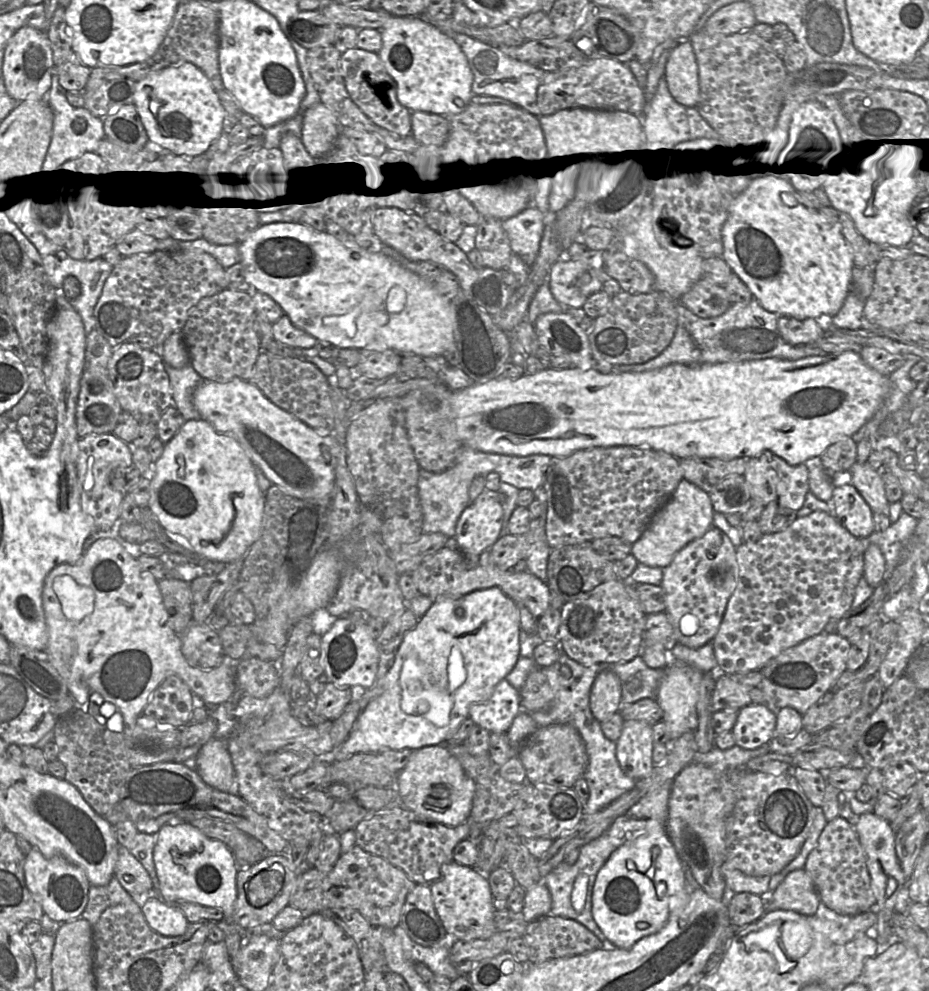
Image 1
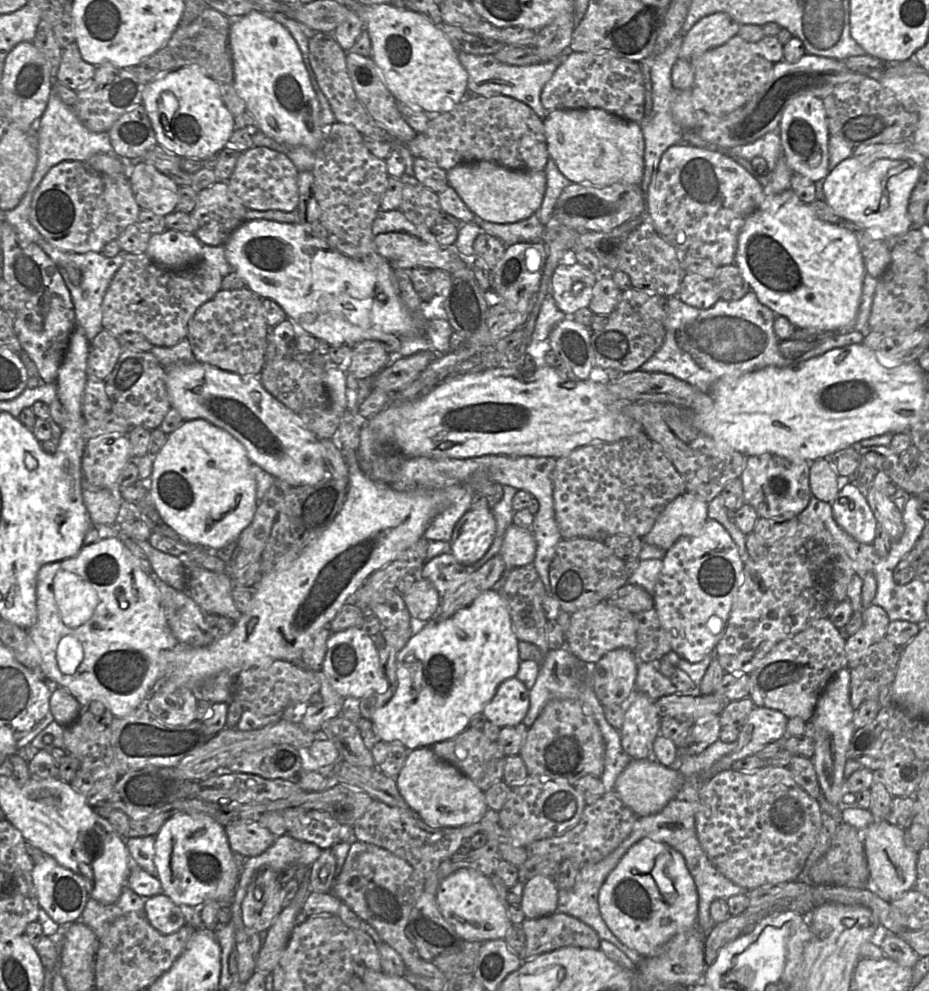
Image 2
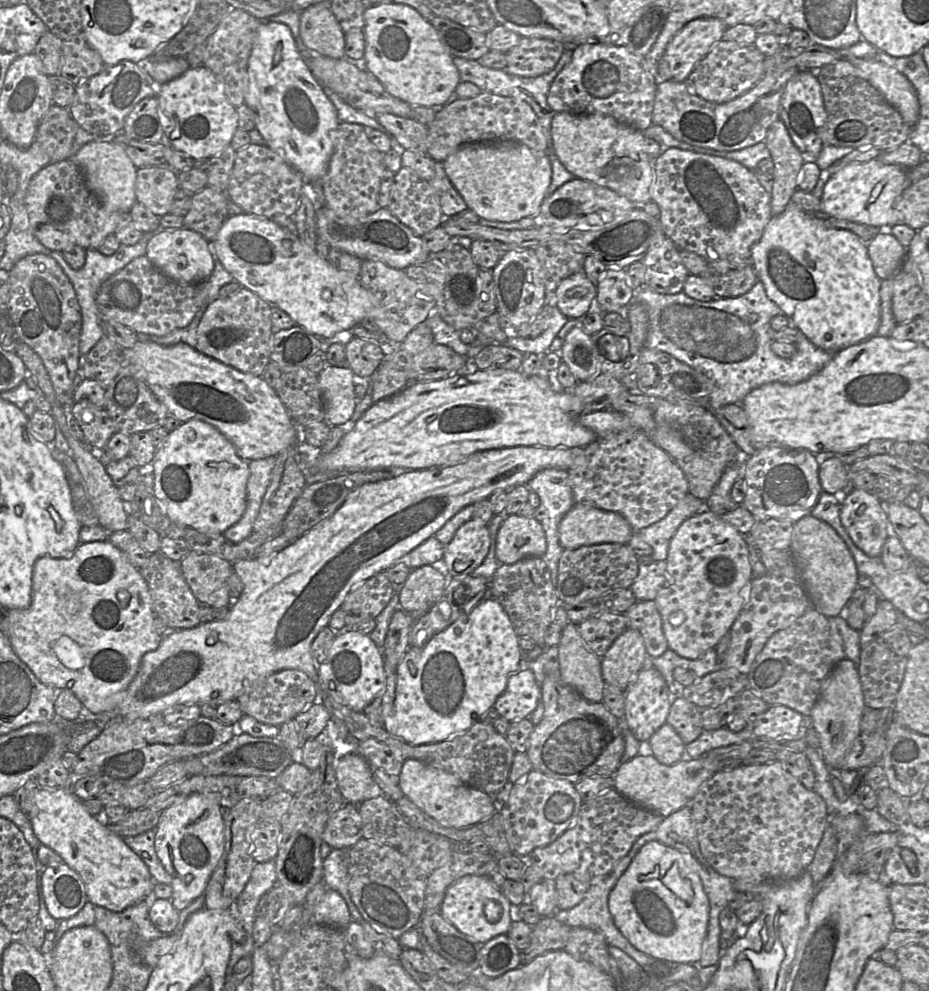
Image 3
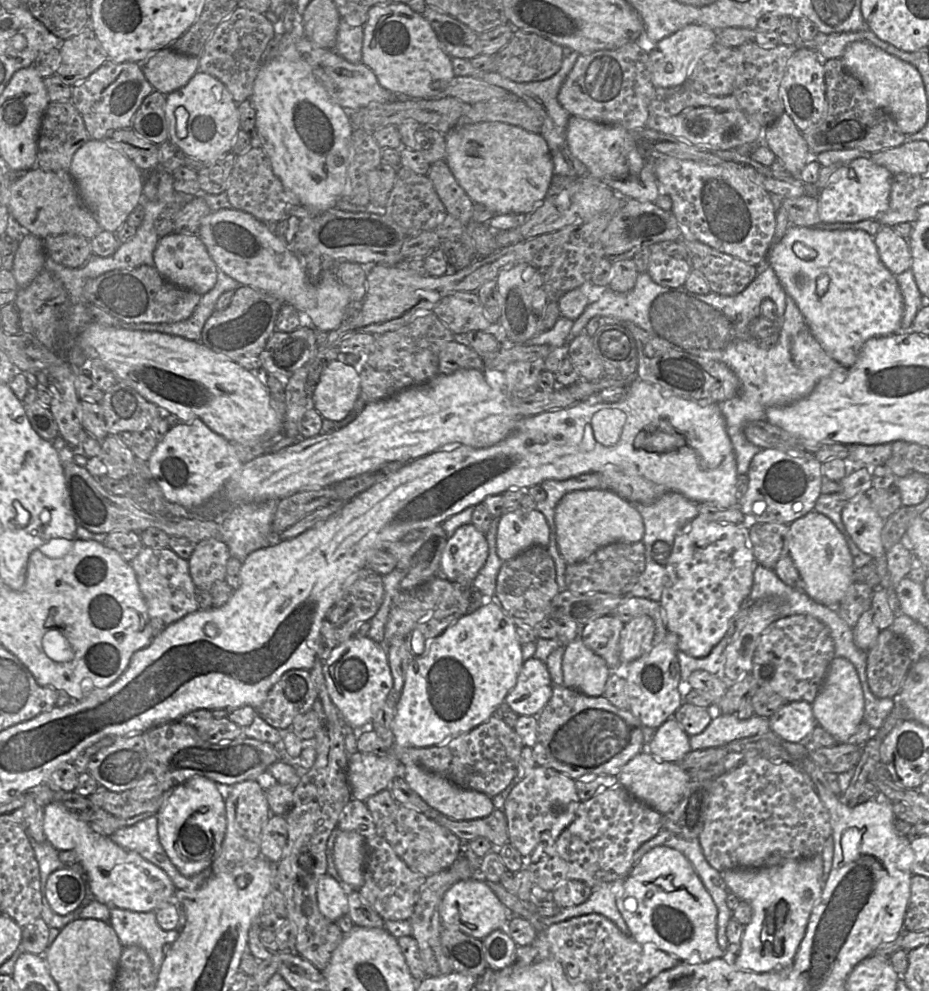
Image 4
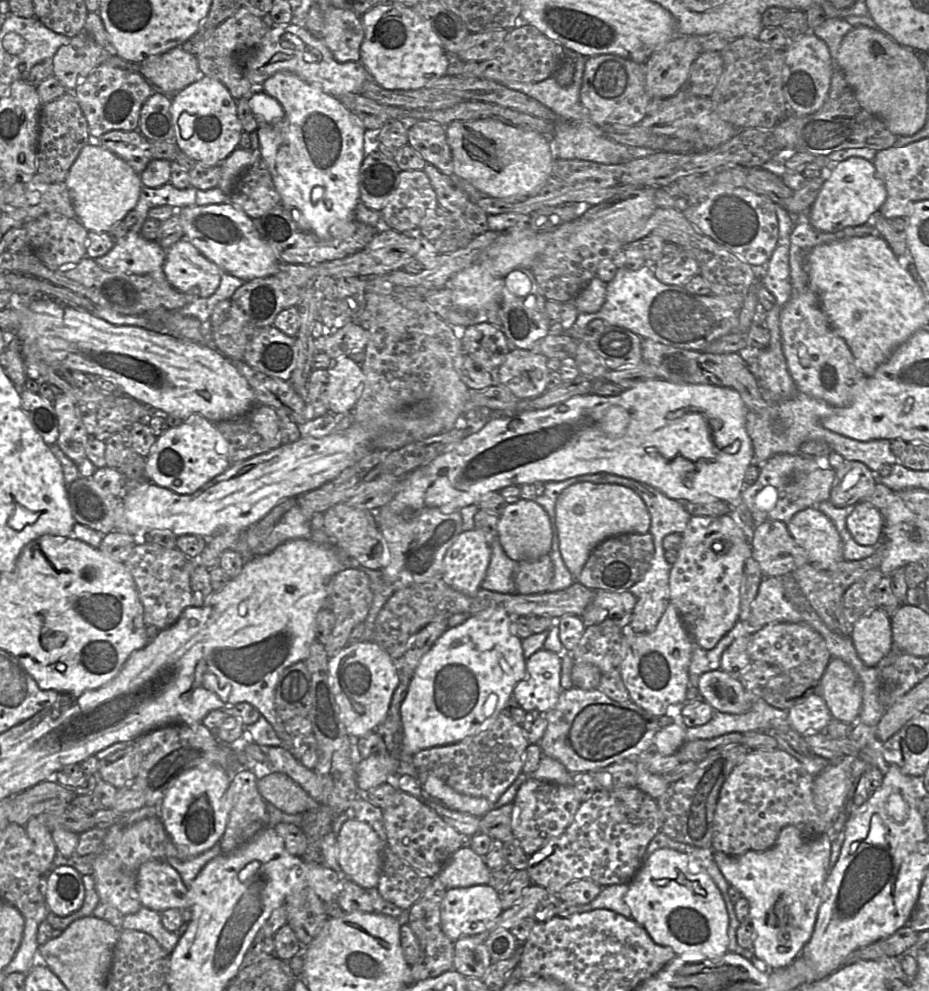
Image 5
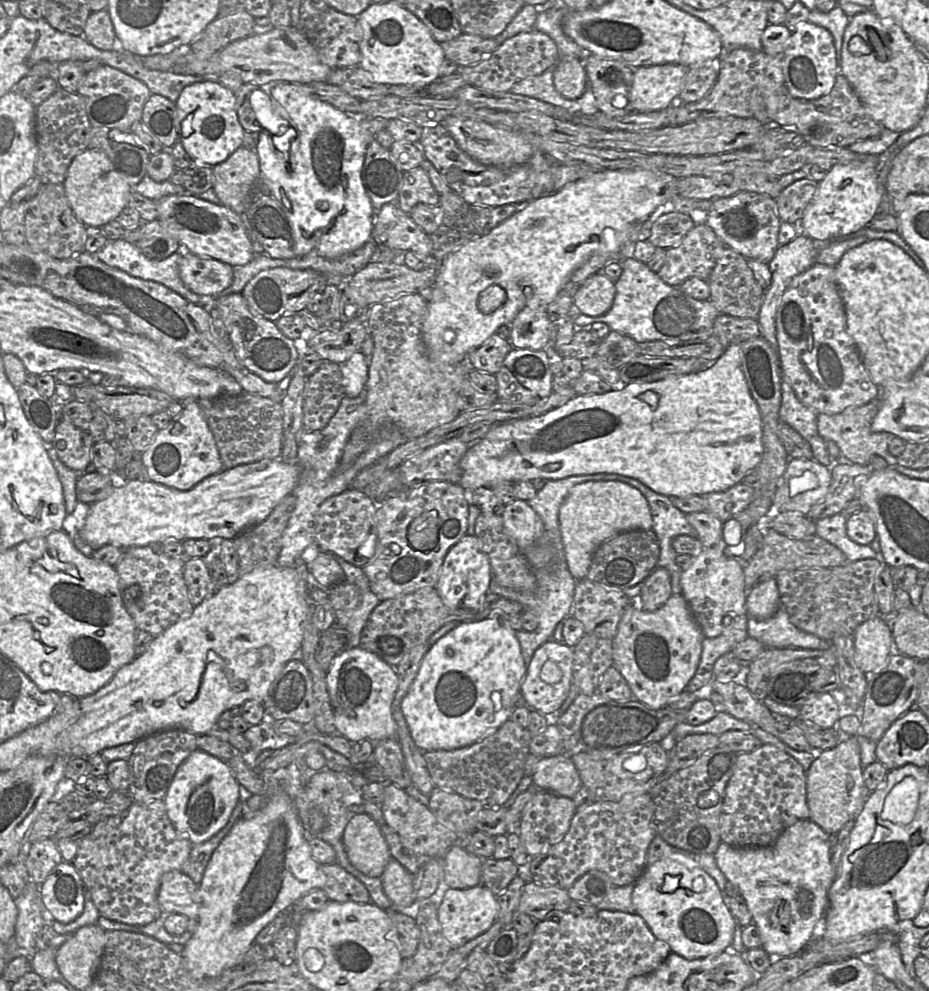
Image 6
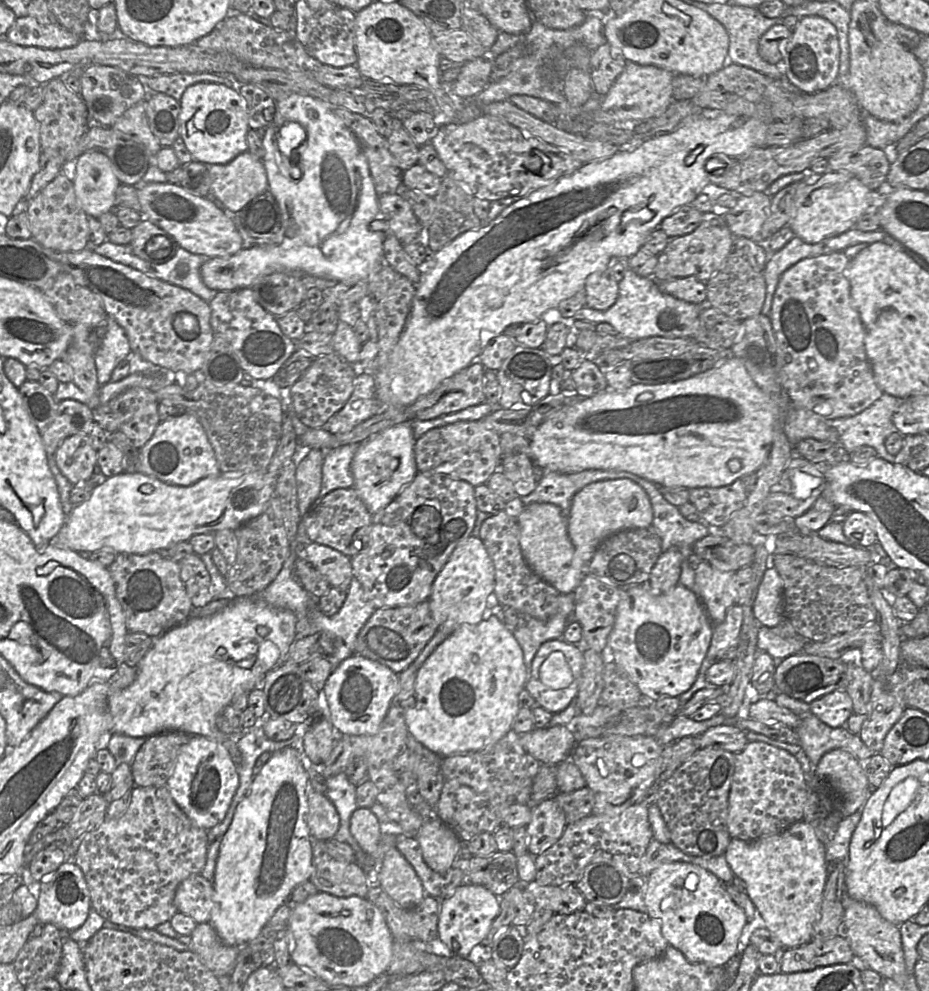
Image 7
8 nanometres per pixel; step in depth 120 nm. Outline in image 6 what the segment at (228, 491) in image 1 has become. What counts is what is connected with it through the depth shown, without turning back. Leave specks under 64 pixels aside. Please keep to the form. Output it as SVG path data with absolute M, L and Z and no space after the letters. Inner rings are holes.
M196 399L181 401L184 410L164 429L158 430L149 448L142 454L147 479L169 488L186 491L203 479L222 471L223 464L213 433Z

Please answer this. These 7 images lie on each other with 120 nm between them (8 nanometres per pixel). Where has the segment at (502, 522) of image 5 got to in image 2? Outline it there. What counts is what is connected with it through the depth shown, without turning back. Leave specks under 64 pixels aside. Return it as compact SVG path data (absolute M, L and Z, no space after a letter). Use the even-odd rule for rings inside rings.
M512 523L505 532L499 554L507 569L532 565L536 554L536 540L532 530Z

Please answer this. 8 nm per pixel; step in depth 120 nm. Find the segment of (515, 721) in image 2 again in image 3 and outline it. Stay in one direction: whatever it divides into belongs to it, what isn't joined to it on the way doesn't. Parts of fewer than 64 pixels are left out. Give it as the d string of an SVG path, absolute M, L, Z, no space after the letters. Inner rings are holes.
M530 669L511 675L505 691L497 698L494 708L509 722L528 718L541 700L541 686Z

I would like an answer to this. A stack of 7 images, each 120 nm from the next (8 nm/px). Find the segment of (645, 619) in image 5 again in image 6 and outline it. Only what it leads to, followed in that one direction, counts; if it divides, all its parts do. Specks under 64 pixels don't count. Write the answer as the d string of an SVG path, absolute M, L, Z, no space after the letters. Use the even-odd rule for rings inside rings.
M656 567L643 582L638 605L642 610L652 612L663 606L671 595L669 572L664 568Z

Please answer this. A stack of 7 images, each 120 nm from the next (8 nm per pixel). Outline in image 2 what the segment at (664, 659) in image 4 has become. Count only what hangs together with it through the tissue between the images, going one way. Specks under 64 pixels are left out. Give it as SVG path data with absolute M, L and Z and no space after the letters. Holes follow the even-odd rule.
M635 692L624 707L621 746L631 760L652 758L655 738L660 734L661 717L655 700Z

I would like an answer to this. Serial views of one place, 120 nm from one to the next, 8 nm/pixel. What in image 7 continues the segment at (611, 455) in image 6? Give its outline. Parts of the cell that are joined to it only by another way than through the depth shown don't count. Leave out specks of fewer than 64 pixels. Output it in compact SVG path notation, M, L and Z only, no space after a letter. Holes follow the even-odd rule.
M731 356L723 363L690 378L676 382L645 385L633 384L623 391L611 389L582 398L578 403L565 407L545 420L531 436L528 455L533 463L544 471L576 473L584 470L626 471L644 478L657 486L670 488L722 487L732 484L743 476L756 473L768 458L773 443L776 422L779 421L779 406L753 381L743 362Z

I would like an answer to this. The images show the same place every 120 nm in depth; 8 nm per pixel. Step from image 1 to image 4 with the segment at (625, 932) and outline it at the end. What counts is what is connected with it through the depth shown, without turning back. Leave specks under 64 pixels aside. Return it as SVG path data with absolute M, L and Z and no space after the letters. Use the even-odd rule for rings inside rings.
M656 846L645 853L639 862L634 865L631 869L630 873L625 878L621 891L618 893L616 897L616 905L621 913L624 921L626 922L629 935L638 943L640 944L651 944L656 948L675 956L679 962L687 962L690 964L698 964L703 962L708 962L710 960L721 958L724 955L724 952L720 949L718 942L717 942L717 915L718 910L717 907L701 882L699 876L697 875L696 871L694 870L691 863L687 860L687 858L679 851L666 847L666 846Z

